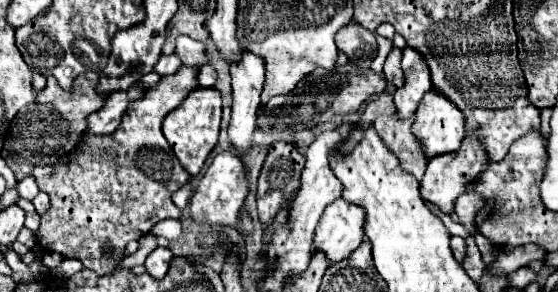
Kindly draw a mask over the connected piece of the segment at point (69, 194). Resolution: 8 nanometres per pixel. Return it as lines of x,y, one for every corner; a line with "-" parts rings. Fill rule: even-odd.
182,66
182,68
180,68
176,74
172,74
172,76
162,76
162,80
160,80
160,82
158,82
154,88
150,88
142,100
136,100
136,102
132,102
130,110
128,110
128,112
122,116
120,128
116,128
112,134
108,134
108,136
90,136
90,138
82,140
82,142
76,146
76,150
74,150
74,152
70,152
70,156
68,156
68,160
66,160
66,162
58,162
58,164
46,164
46,166
36,166
36,168
32,170
32,176
34,176
34,178
36,178
36,182
38,182
38,188
50,196
50,208
48,208
48,210
46,210
46,212
40,216
40,228
38,228
38,236
36,236
36,240
38,240
38,246
40,246
40,248
44,248
44,250
48,250
48,252
58,252
58,254
62,254
64,258
76,258
76,260
80,260
80,262
84,264
84,268
88,268
88,270
94,270
98,276
102,276
102,274
110,274
110,272
114,272
114,270
116,270
118,262
124,258
124,246
126,246
126,242
130,242
130,240
140,240
140,238
142,238
144,234
148,234
148,232
150,232
150,228
152,228
156,222
160,222
160,220
166,220
166,218
180,218
180,210
174,206
174,202
170,200
170,196
172,196
176,190
180,190
180,188
182,188
182,186
184,186
184,184
190,180
190,174
186,174
186,170
184,170
184,168
178,164
178,160
174,160
174,156
172,156
172,150
170,150
170,144
166,142
166,138
164,138
164,134
162,134
162,120
164,120
164,116
168,114
168,110
174,110
174,108
180,104
180,100
184,100
184,98
186,98
186,96
188,96
188,94
190,94
190,92
192,92
196,86
198,86
198,84
196,84
196,72
198,72
198,68
188,68
188,66
-
158,150
160,150
160,152
168,152
168,154
172,156
172,158
168,158
168,162
172,162
172,164
168,164
168,166
166,166
166,164
164,164
166,160
160,160
160,162
156,164
156,162
154,162
154,158
156,158
158,154
150,154
150,152
158,152
-
106,240
110,240
110,242
114,244
114,252
112,252
108,258
106,258
106,256
100,256
100,246
102,246
102,242
106,242

